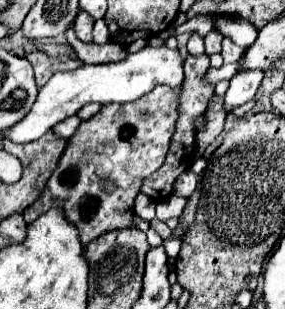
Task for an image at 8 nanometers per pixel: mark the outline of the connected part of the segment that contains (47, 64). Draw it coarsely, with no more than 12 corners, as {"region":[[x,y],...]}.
{"region":[[37,49],[27,55],[39,89],[53,73],[79,69],[79,59],[51,57]]}

